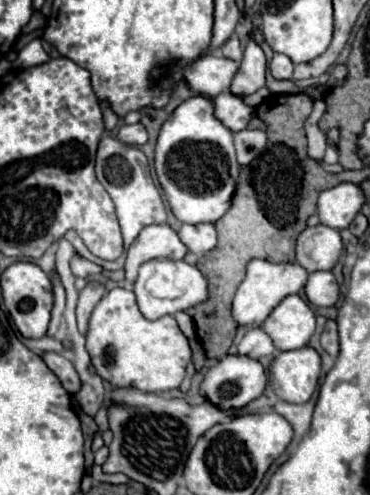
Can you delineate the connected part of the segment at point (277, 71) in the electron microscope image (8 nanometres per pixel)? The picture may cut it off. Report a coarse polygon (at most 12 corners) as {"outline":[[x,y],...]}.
{"outline":[[275,52],[269,70],[277,80],[291,80],[295,64]]}

